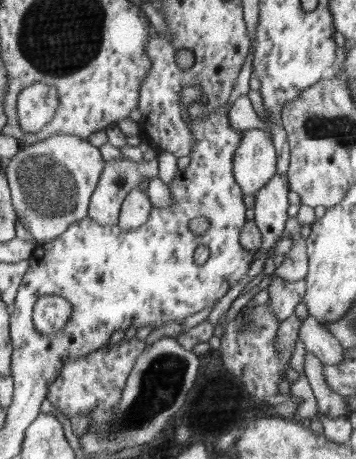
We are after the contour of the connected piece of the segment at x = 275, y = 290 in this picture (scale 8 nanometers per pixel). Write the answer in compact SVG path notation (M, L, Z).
M276 276L267 288L269 294L267 302L274 310L274 316L278 316L280 321L290 318L290 315L294 313L294 308L300 304L306 293L304 280L290 282Z

